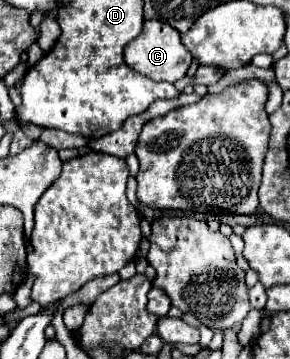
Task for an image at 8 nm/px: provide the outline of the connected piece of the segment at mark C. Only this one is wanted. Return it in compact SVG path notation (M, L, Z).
M145 21L143 33L125 47L125 63L153 81L169 81L169 83L179 81L181 77L185 77L191 59L193 57L189 49L181 43L179 31L173 29L169 23L161 21Z

